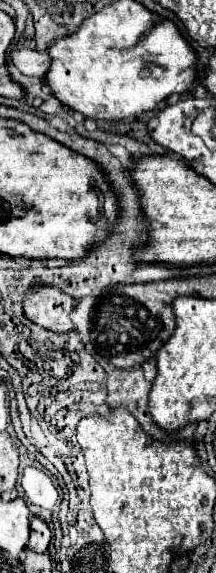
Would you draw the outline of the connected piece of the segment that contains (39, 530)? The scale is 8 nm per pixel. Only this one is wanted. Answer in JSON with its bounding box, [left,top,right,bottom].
[27,516,51,552]

